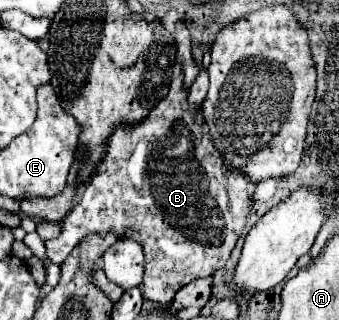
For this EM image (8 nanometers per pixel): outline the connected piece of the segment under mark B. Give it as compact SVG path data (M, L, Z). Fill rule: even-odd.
M178 74L170 84L168 96L148 114L148 118L134 126L116 128L104 162L86 184L80 202L64 218L60 236L44 242L46 254L52 264L60 266L88 234L114 234L116 238L132 238L142 244L146 254L146 274L142 282L144 296L148 300L172 302L174 294L182 286L194 278L208 278L226 264L248 220L254 188L256 186L246 182L244 176L226 172L224 162L210 140L208 124L204 122L200 108L186 102L182 76Z

